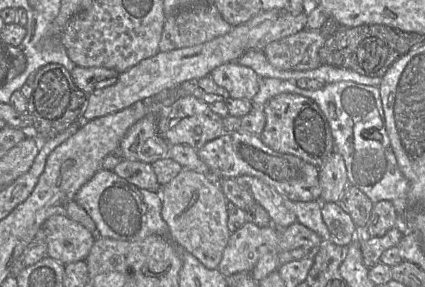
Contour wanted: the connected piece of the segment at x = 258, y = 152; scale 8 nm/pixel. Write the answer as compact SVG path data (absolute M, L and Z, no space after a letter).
M234 131L206 143L197 150L199 158L219 178L235 179L248 175L267 183L292 202L319 201L319 169L302 159L277 152L265 145L259 136Z

